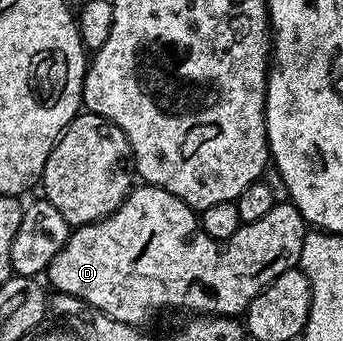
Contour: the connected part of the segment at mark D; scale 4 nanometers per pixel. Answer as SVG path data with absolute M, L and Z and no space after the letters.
M138 185L107 219L71 230L64 249L56 253L50 266L49 286L54 286L53 290L63 295L80 297L80 301L96 305L96 309L108 313L116 321L131 325L144 325L140 323L148 322L165 307L183 307L190 311L186 313L198 315L238 317L268 284L280 277L280 273L299 266L307 230L305 217L293 203L278 201L260 221L242 224L228 241L221 243L204 233L194 208L180 201L180 197L159 187Z

